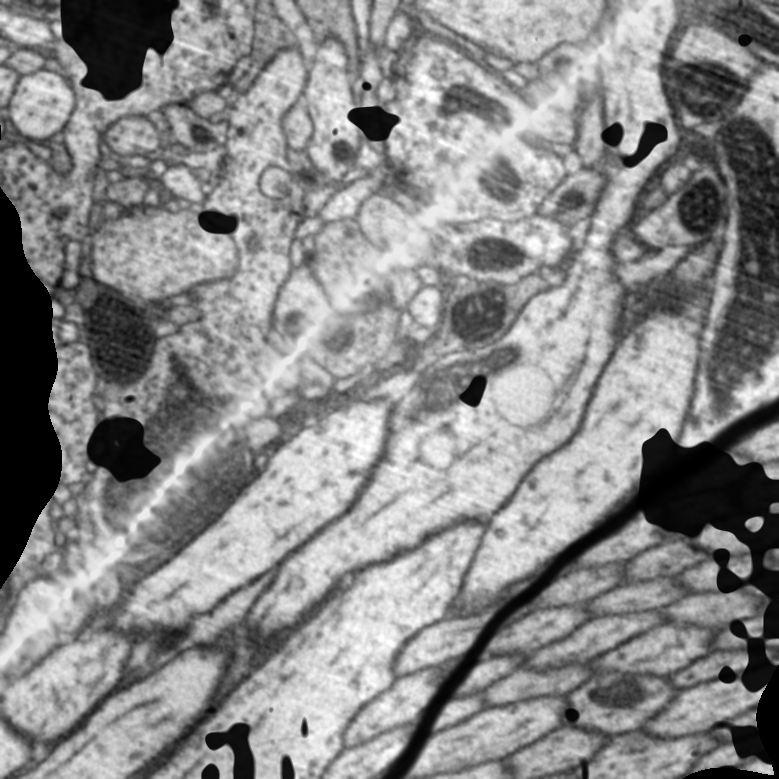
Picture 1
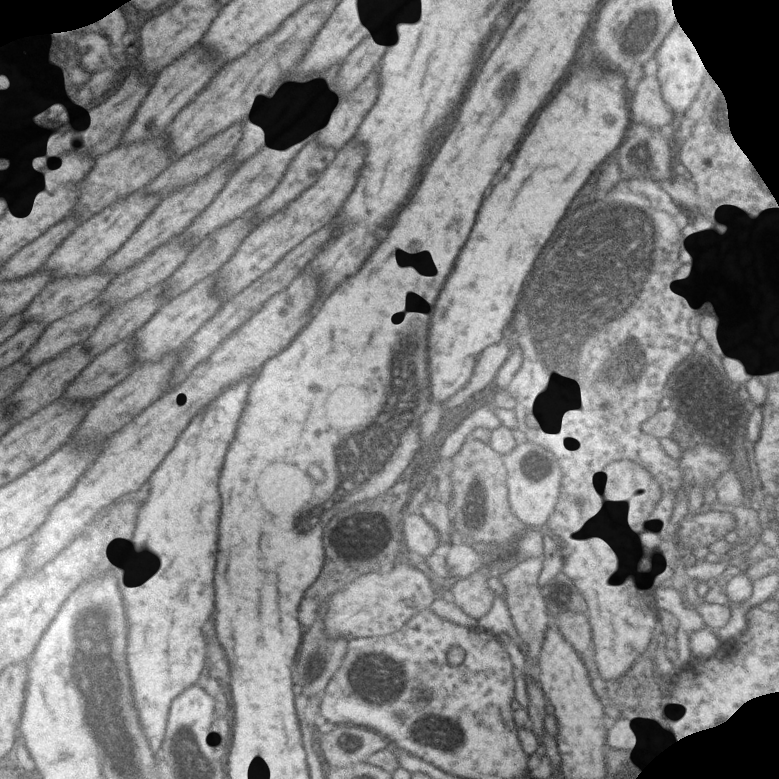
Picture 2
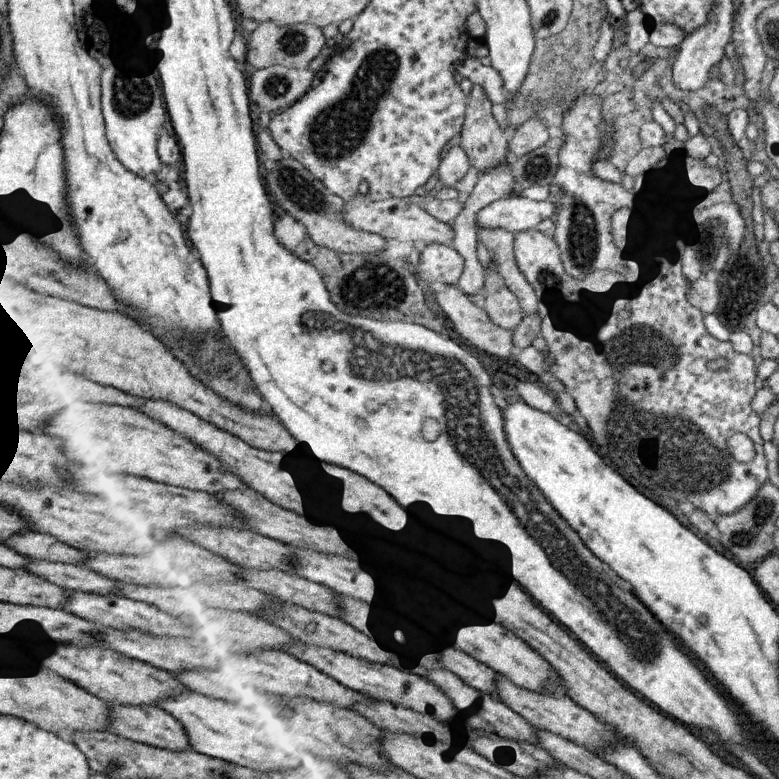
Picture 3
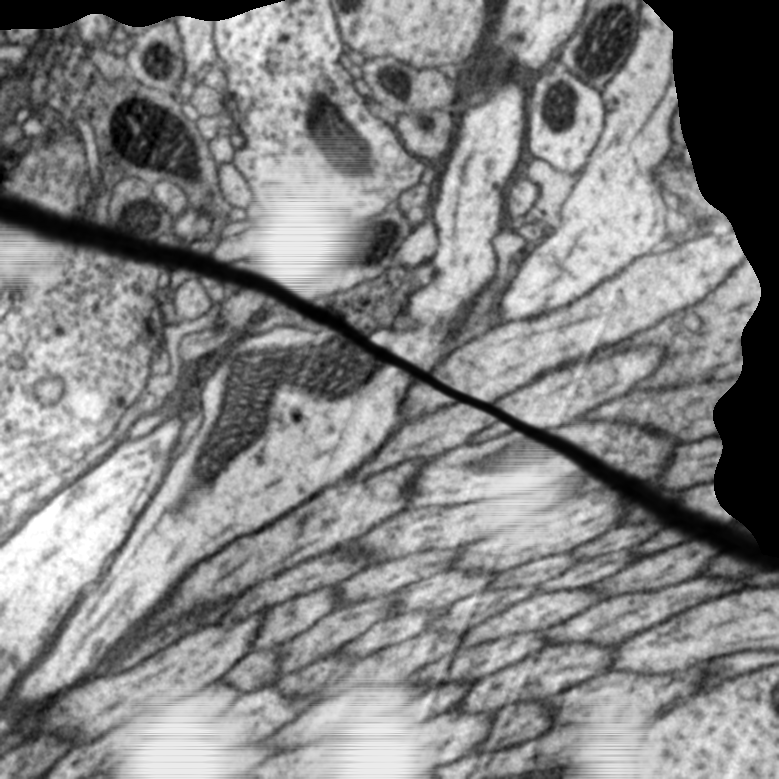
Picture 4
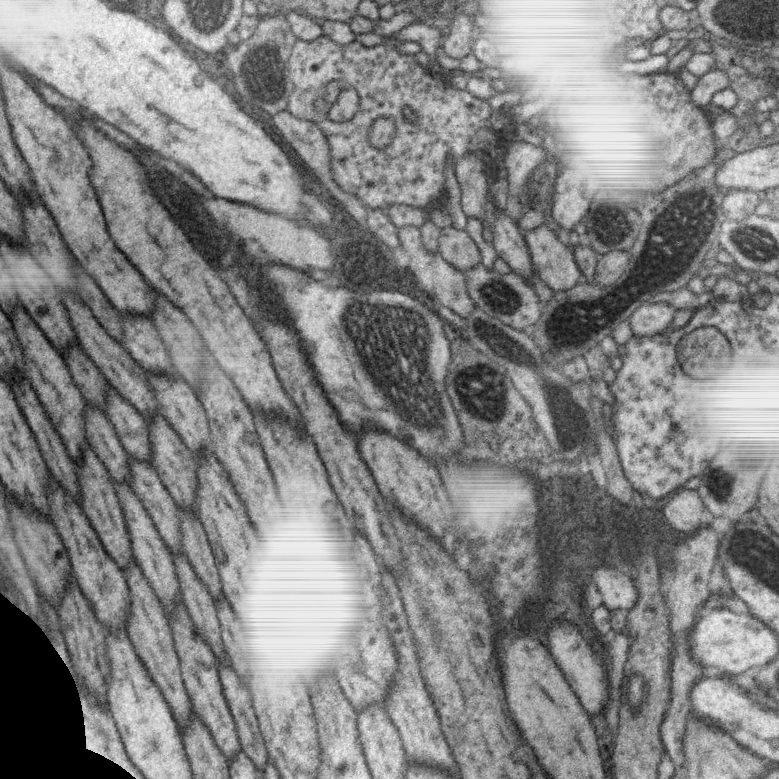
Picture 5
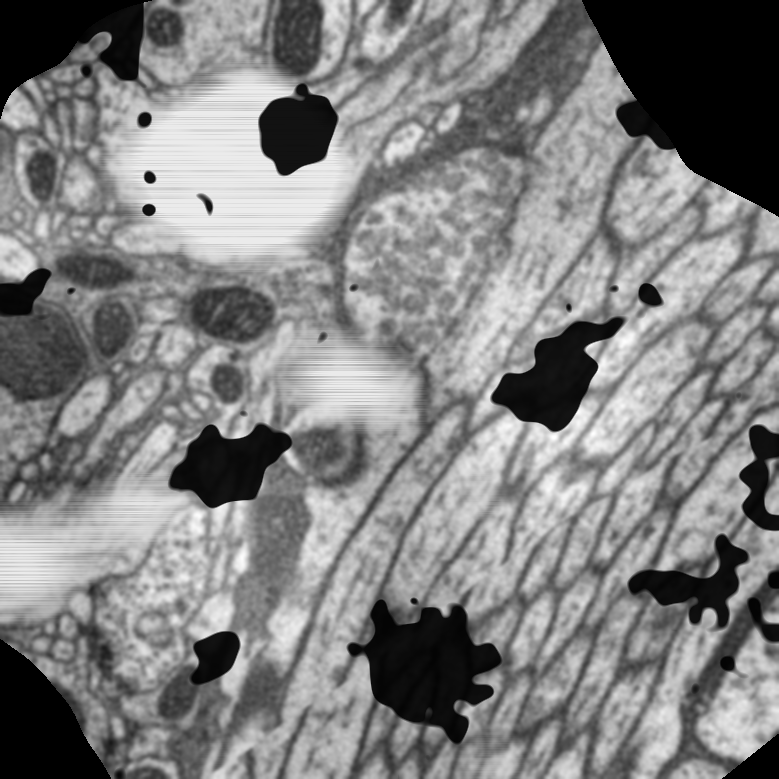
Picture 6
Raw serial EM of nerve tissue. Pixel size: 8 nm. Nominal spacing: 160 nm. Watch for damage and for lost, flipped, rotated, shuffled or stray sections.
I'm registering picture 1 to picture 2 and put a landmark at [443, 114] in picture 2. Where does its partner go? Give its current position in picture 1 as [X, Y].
[256, 701]

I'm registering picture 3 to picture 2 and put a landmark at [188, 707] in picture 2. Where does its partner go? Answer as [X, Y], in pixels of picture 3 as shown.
[147, 170]

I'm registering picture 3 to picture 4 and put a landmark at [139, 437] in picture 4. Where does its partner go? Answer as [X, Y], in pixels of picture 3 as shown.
[568, 442]

